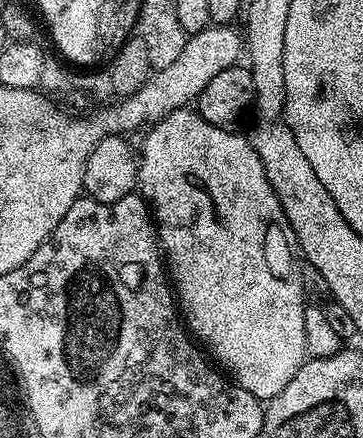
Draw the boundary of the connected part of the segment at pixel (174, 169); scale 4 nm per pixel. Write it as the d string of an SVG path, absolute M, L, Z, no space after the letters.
M192 107L175 110L144 133L144 136L146 135L145 145L139 148L137 178L140 195L149 205L155 221L159 247L167 261L168 275L175 285L175 296L179 301L179 312L183 317L186 329L196 337L200 347L228 373L233 383L238 384L243 390L247 390L255 399L268 402L277 397L279 390L283 390L283 386L287 386L287 382L291 382L291 378L295 378L295 374L307 359L304 344L304 312L307 297L301 285L301 264L299 263L297 239L287 222L287 214L283 210L271 182L267 180L267 170L263 170L263 162L259 160L259 154L255 150L252 139L248 135L240 136L240 134L241 132L237 130L229 131L212 125Z

